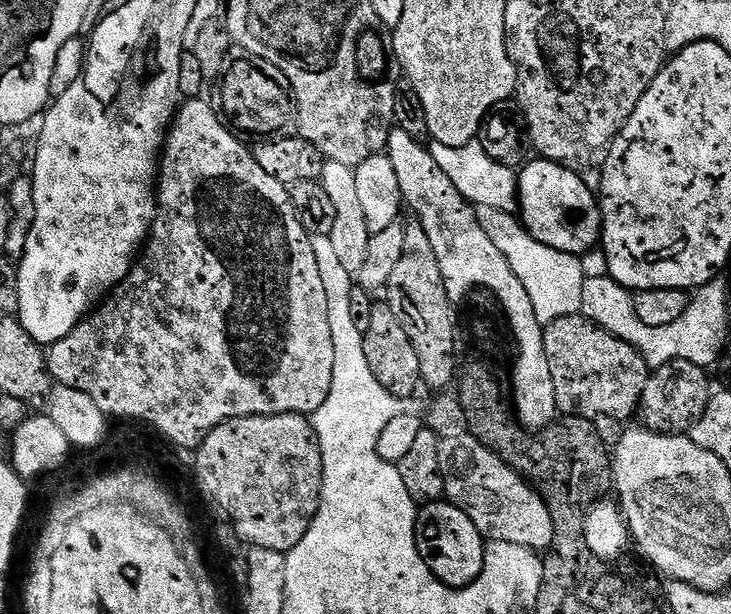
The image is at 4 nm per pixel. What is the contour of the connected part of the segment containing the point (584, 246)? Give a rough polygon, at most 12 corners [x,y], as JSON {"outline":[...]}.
{"outline":[[519,169],[518,216],[542,246],[583,257],[600,201],[581,173]]}

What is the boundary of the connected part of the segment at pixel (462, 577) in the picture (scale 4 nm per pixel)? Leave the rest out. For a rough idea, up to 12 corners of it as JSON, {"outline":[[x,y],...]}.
{"outline":[[423,505],[416,545],[449,588],[484,569],[484,535],[458,506]]}

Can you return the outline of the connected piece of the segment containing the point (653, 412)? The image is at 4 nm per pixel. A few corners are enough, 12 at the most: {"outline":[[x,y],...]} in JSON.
{"outline":[[685,360],[655,369],[639,423],[687,433],[713,398],[705,369]]}

